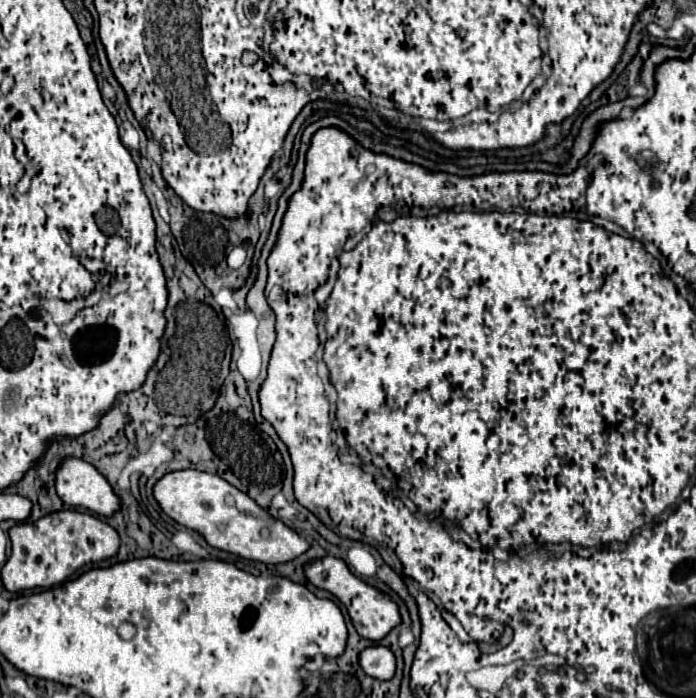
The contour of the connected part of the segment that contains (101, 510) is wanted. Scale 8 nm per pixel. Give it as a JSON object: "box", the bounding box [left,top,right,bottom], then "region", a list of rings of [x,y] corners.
{"box":[56,458,122,516],"region":[[[70,458],[56,478],[58,496],[70,506],[88,508],[100,516],[112,516],[122,510],[122,502],[110,482],[88,462]]]}

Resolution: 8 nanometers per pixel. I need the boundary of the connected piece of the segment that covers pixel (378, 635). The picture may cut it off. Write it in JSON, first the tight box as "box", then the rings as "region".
{"box":[306,556,402,642],"region":[[[326,556],[326,558],[320,558],[312,564],[306,566],[306,576],[308,580],[316,586],[316,588],[322,588],[322,590],[328,590],[332,592],[348,610],[350,614],[350,620],[354,624],[354,628],[358,630],[358,634],[366,640],[372,640],[372,642],[380,642],[382,638],[388,636],[388,632],[392,628],[396,628],[400,622],[402,622],[402,616],[400,616],[400,610],[398,610],[398,604],[384,592],[376,590],[374,586],[366,584],[364,580],[360,580],[358,576],[354,576],[348,568],[348,564],[340,558],[334,558],[334,556]]]}

